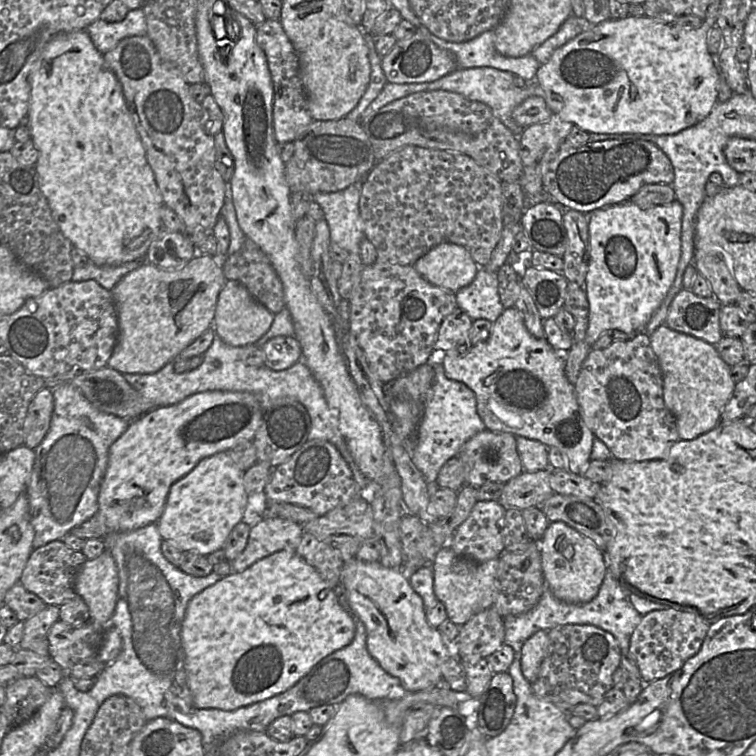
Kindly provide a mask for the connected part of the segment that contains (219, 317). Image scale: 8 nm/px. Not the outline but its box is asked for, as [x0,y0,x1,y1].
[212,280,274,347]

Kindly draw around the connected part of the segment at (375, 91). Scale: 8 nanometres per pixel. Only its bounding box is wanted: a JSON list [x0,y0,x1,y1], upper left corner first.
[345,30,387,121]

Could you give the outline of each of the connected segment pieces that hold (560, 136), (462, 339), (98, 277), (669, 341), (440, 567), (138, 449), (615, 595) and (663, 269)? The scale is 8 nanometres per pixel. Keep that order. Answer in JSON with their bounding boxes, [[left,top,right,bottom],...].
[[518,114,573,208],[434,308,473,353],[72,261,145,291],[650,324,736,440],[432,545,498,627],[69,391,262,540],[503,569,642,657],[556,200,683,385]]

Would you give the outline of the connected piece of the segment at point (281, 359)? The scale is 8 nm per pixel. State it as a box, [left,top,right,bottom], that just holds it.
[261,336,302,371]

